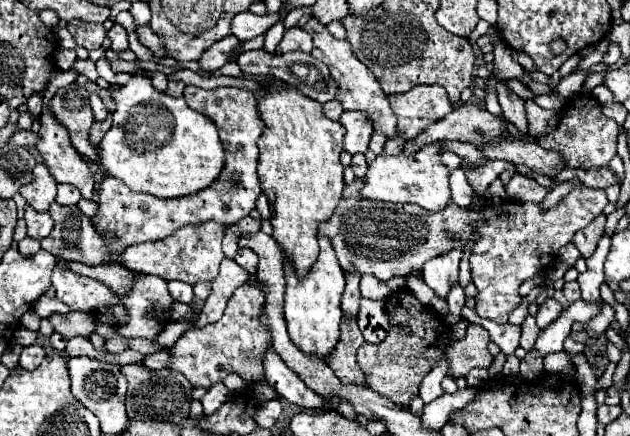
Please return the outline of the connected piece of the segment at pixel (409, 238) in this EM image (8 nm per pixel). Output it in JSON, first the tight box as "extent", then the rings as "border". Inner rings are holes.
{"extent":[319,178,609,324],"border":[[[358,178],[351,186],[345,186],[337,212],[319,228],[319,234],[331,240],[339,266],[345,272],[367,272],[387,282],[395,276],[421,272],[427,260],[453,250],[457,238],[461,246],[465,246],[473,232],[477,232],[469,259],[472,281],[479,292],[475,312],[497,324],[505,324],[509,314],[521,304],[519,286],[535,278],[535,274],[547,272],[549,264],[553,266],[557,262],[559,250],[571,242],[573,234],[593,222],[609,202],[605,190],[589,190],[583,186],[549,210],[543,210],[537,202],[525,202],[523,206],[511,200],[489,200],[483,210],[473,210],[471,206],[461,208],[453,200],[439,212],[429,212],[415,204],[405,204],[407,210],[387,210],[387,204],[361,200],[361,196],[357,196],[357,188],[362,188],[363,182],[363,178]],[[591,192],[595,192],[595,198]]]}

